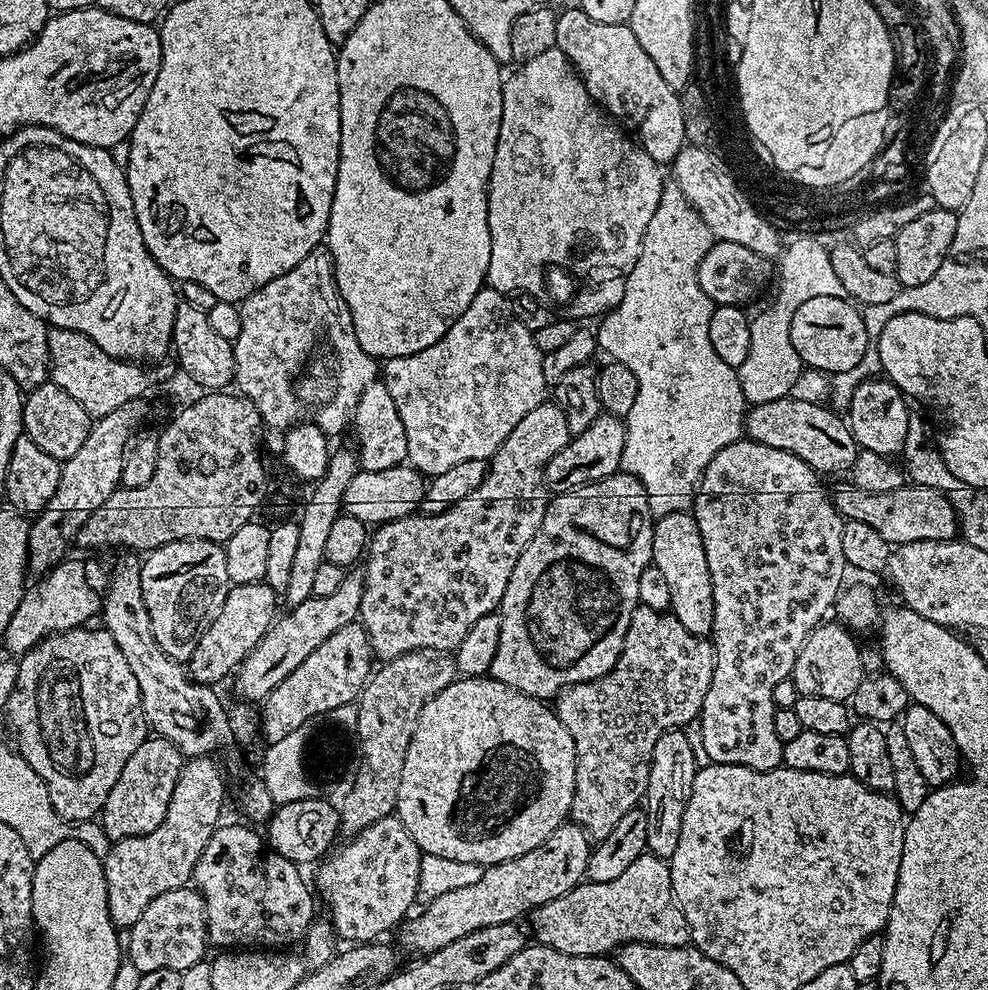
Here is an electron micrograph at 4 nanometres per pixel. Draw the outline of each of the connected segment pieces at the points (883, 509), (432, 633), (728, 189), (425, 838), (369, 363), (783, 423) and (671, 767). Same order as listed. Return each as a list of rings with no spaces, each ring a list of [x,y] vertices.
[[[845,482],[831,489],[832,505],[840,511],[845,520],[866,522],[873,530],[878,530],[890,545],[925,542],[932,540],[954,540],[958,536],[957,517],[954,506],[944,492],[930,486],[905,483],[885,493],[868,493],[854,483]]]
[[[555,402],[534,406],[492,456],[482,486],[444,512],[399,516],[379,525],[367,542],[362,560],[364,589],[358,622],[366,630],[377,661],[387,662],[407,652],[451,653],[478,618],[497,611],[514,562],[526,550],[530,538],[542,526],[550,493],[544,483],[544,467],[568,444],[566,414]]]
[[[688,144],[676,155],[670,165],[674,182],[686,194],[686,198],[698,210],[702,222],[712,231],[717,241],[736,242],[749,247],[754,253],[776,258],[781,255],[782,243],[771,219],[765,218],[749,199],[747,191],[737,183],[727,165],[710,150]]]
[[[465,676],[453,680],[450,686],[446,686],[446,690],[434,694],[434,698],[430,698],[426,702],[426,706],[422,706],[416,729],[406,750],[406,760],[402,762],[402,776],[401,781],[398,782],[395,815],[400,817],[402,826],[406,826],[410,838],[414,838],[421,853],[438,858],[450,858],[454,862],[474,862],[487,866],[506,862],[510,858],[518,858],[522,854],[534,850],[534,846],[542,846],[542,842],[546,842],[546,838],[550,838],[550,834],[554,834],[554,830],[558,830],[558,826],[569,819],[575,781],[574,738],[570,738],[570,730],[566,730],[566,726],[562,726],[555,711],[545,701],[535,700],[533,696],[522,694],[488,676]]]
[[[327,247],[315,248],[294,270],[266,282],[254,294],[239,301],[242,334],[234,341],[235,387],[258,410],[261,421],[272,428],[287,430],[297,424],[313,424],[333,434],[349,427],[352,411],[362,392],[378,379],[377,357],[358,346],[358,334],[346,302],[336,285],[336,267]]]
[[[791,395],[778,398],[777,401],[751,405],[744,418],[744,430],[747,439],[762,442],[762,446],[774,446],[774,450],[786,450],[802,458],[806,466],[821,474],[847,473],[858,451],[852,429],[843,415],[823,403],[799,401]]]
[[[683,730],[667,732],[662,734],[662,738],[658,738],[658,746],[654,746],[652,755],[646,797],[646,842],[647,851],[659,860],[671,861],[674,850],[678,850],[678,834],[682,834],[682,814],[686,814],[686,802],[690,802],[690,790],[694,786],[697,767],[696,755],[694,750],[690,750],[690,742]]]

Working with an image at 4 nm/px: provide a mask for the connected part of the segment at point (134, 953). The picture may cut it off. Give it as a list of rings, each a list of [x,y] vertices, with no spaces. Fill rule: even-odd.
[[[192,886],[158,894],[158,898],[142,910],[138,922],[134,922],[134,926],[126,932],[126,959],[140,972],[165,968],[182,973],[190,966],[201,963],[205,959],[204,951],[209,951],[209,948],[204,899]]]

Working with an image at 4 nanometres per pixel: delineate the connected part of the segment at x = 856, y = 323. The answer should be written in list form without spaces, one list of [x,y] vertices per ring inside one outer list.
[[[815,296],[798,306],[790,322],[790,339],[803,363],[820,372],[835,374],[853,370],[870,349],[862,311],[851,299],[839,296]]]

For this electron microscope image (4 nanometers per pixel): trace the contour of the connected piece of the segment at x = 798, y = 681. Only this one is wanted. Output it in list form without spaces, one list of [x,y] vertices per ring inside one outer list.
[[[828,623],[817,624],[816,629],[808,633],[792,667],[790,679],[801,696],[818,694],[818,698],[834,698],[848,702],[851,701],[854,690],[858,690],[858,682],[862,682],[865,677],[860,657],[861,645],[856,644],[857,637],[845,628],[843,623]]]

